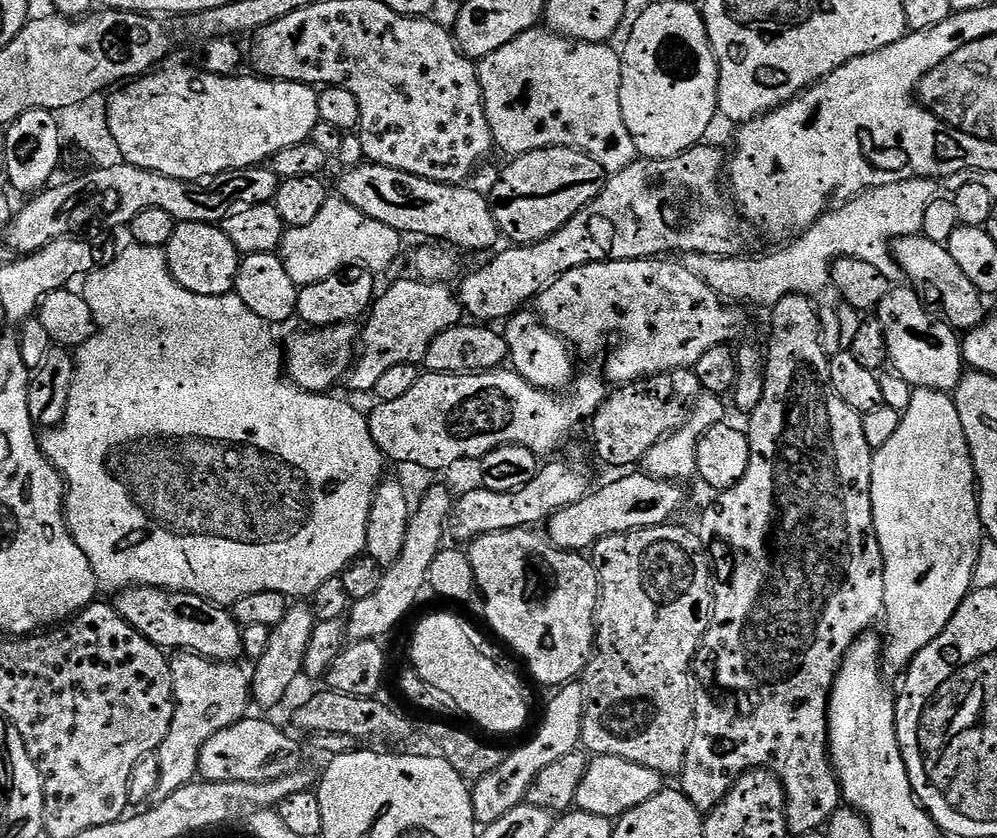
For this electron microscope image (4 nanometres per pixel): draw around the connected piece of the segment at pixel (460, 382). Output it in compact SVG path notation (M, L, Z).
M514 370L463 374L425 371L402 398L394 398L394 402L377 403L377 408L367 413L370 434L389 461L413 464L414 467L425 468L428 472L452 468L459 460L479 461L494 449L507 444L521 444L523 448L535 452L537 457L544 458L547 452L562 447L583 420L584 423L591 421L608 397L609 389L604 388L605 381L597 376L577 375L567 394L553 395L526 382L526 378L522 378Z

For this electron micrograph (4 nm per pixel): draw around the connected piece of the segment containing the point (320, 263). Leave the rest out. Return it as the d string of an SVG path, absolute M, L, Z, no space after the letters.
M330 198L314 222L285 231L278 255L286 266L286 274L290 274L297 286L303 286L322 282L322 278L330 278L336 272L353 266L363 266L373 274L381 274L395 262L400 252L400 240L401 233L390 226L374 222L374 218L366 218L366 214L362 214L362 210L354 210L350 202Z

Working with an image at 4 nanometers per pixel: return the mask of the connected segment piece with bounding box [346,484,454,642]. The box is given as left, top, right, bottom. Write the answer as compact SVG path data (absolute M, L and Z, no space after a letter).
M436 484L421 498L420 505L415 505L412 519L408 521L406 546L402 546L402 554L393 564L385 567L382 586L374 590L370 598L355 601L346 617L349 641L380 640L391 628L396 628L403 622L404 615L415 606L420 591L425 591L430 566L446 540L448 515L453 503L454 496L442 485Z

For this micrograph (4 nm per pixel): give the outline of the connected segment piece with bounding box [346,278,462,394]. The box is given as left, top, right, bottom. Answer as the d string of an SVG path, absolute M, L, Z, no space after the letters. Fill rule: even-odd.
M411 279L396 280L385 292L383 289L375 297L363 321L362 343L354 367L346 377L346 384L356 392L375 393L382 374L386 374L390 366L423 365L426 350L430 350L430 342L434 342L442 330L450 330L461 323L462 305L457 293L453 289L451 292L447 283Z

